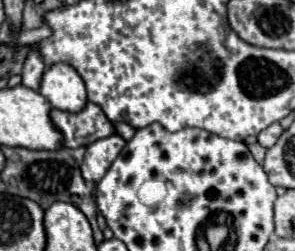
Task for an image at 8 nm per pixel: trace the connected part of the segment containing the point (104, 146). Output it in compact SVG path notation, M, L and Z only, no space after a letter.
M110 135L88 145L84 163L82 163L84 179L90 183L98 183L106 175L108 167L118 157L118 153L124 149L124 145L126 141L120 135Z

